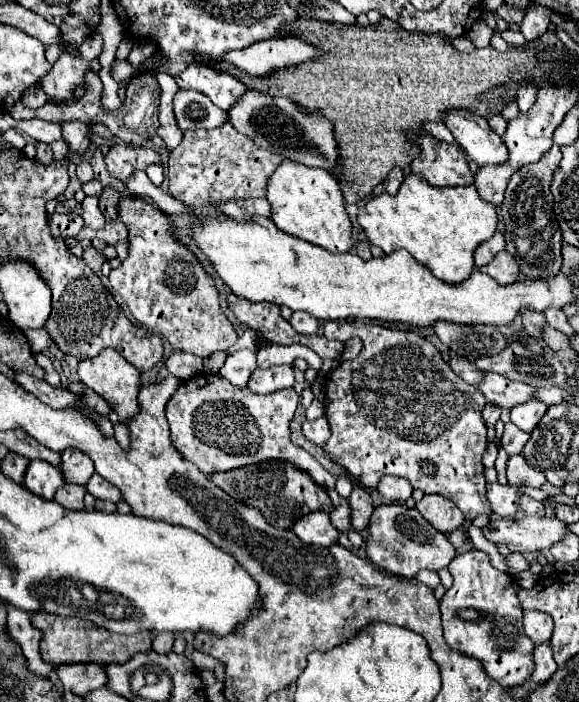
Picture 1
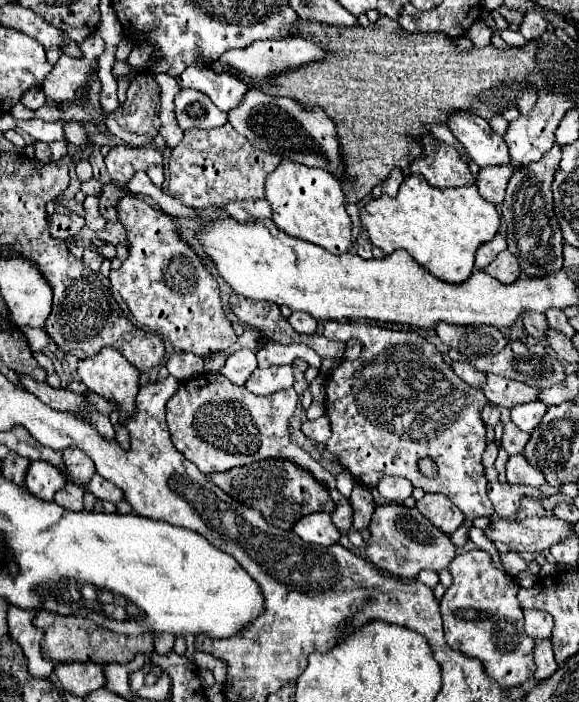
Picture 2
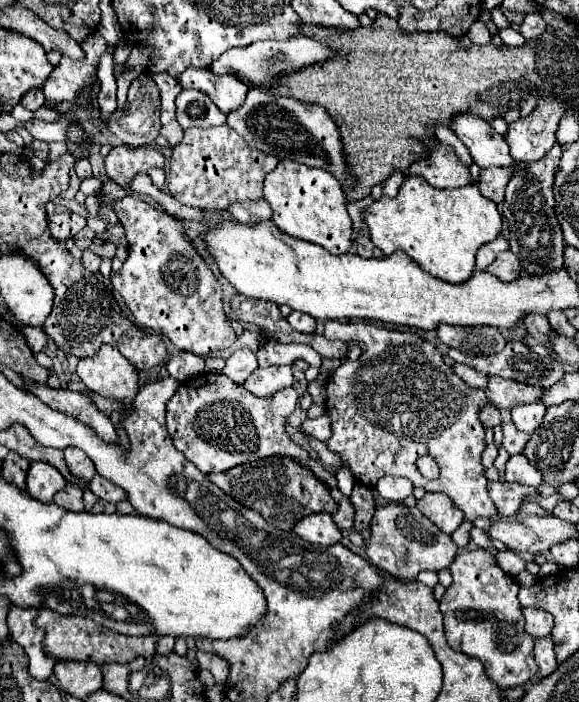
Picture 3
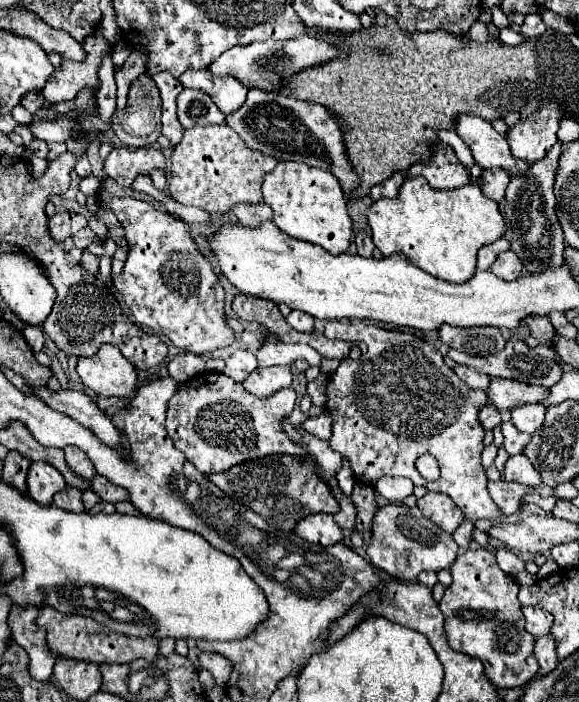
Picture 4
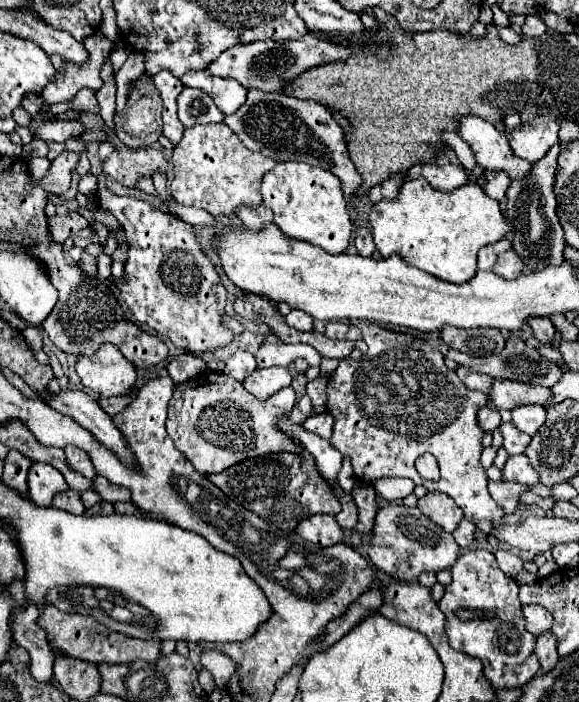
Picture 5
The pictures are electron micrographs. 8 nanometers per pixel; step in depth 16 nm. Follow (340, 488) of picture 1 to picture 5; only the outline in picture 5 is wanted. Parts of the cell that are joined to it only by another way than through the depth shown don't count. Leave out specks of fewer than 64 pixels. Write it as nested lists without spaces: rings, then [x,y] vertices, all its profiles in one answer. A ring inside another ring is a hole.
[[[343,458],[342,468],[338,474],[338,484],[345,492],[351,493],[356,483],[354,472],[352,472],[352,464],[350,458]]]

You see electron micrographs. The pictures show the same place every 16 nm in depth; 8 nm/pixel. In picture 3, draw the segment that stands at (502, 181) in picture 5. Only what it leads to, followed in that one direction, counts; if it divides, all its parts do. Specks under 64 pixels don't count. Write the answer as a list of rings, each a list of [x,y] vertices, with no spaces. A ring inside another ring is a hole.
[[[484,168],[480,172],[480,178],[478,178],[480,180],[478,182],[480,192],[496,204],[502,202],[504,200],[504,190],[510,182],[510,176],[512,176],[512,172],[504,170],[504,168]]]

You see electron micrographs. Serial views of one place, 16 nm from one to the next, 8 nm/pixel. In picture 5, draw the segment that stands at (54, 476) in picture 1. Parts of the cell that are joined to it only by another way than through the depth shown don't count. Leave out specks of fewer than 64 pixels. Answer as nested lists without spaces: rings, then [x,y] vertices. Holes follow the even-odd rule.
[[[34,462],[28,472],[28,488],[30,498],[40,508],[50,508],[52,498],[60,492],[68,490],[64,476],[46,462]]]

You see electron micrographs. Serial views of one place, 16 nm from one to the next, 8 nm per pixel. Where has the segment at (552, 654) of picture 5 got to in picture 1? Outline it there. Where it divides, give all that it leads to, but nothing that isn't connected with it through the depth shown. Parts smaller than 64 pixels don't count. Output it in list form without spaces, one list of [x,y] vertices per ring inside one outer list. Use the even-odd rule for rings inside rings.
[[[542,642],[534,648],[534,664],[536,664],[536,670],[532,674],[532,680],[536,684],[546,682],[558,670],[554,656],[552,656],[552,644],[550,642]]]

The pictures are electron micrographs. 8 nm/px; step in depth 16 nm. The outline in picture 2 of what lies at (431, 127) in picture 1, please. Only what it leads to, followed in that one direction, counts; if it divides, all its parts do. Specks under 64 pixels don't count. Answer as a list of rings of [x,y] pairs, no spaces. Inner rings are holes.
[[[442,124],[432,126],[432,134],[434,134],[440,142],[444,142],[444,144],[452,144],[452,146],[460,152],[460,156],[462,156],[462,160],[464,160],[466,164],[470,164],[470,162],[472,162],[472,160],[468,158],[468,154],[464,152],[464,146],[460,146],[460,142],[456,140],[456,136],[452,136],[452,134],[450,134],[450,130],[448,130],[446,126],[442,126]]]

